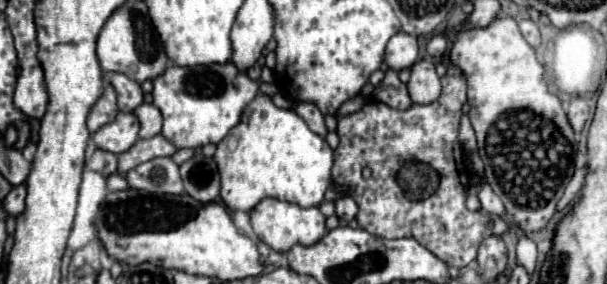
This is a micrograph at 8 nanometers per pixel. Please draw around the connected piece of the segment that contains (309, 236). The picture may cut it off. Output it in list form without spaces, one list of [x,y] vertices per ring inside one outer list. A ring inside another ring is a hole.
[[[264,199],[250,211],[250,221],[252,221],[254,233],[258,235],[260,241],[270,245],[274,251],[288,251],[290,247],[294,247],[298,243],[312,245],[312,243],[320,241],[322,235],[326,233],[324,219],[326,217],[320,213],[318,207],[304,209],[300,205],[278,201],[278,199]]]

